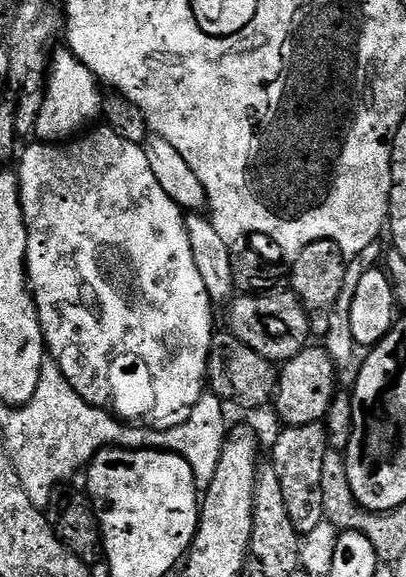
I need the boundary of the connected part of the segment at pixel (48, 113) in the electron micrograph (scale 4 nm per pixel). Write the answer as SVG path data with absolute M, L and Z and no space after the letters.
M65 47L58 48L51 57L43 107L39 111L37 137L45 143L65 143L76 138L82 130L89 127L84 125L89 125L96 117L98 120L102 116L103 92L100 88L102 86L97 76L74 53Z

